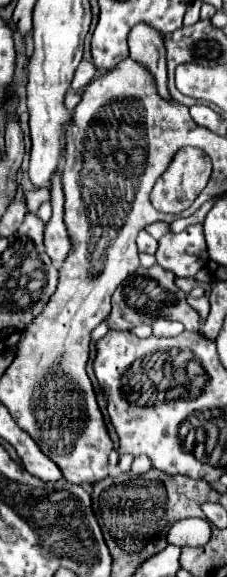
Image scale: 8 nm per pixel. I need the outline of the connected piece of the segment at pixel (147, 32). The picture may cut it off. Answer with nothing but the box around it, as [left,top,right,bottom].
[129,24,171,100]

